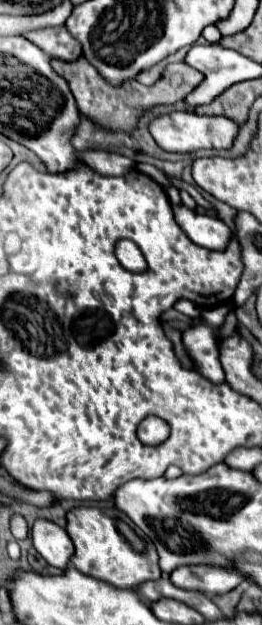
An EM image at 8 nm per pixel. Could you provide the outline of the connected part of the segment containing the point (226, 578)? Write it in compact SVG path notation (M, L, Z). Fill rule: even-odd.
M181 566L169 576L169 580L177 588L215 596L233 590L243 578L241 574L229 574L229 570L213 570L213 566Z

